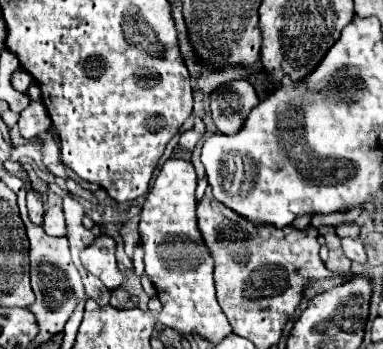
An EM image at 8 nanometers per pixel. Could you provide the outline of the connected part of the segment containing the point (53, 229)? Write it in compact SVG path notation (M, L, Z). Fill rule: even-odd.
M50 207L44 215L44 231L52 237L64 237L66 235L66 221L62 207Z

